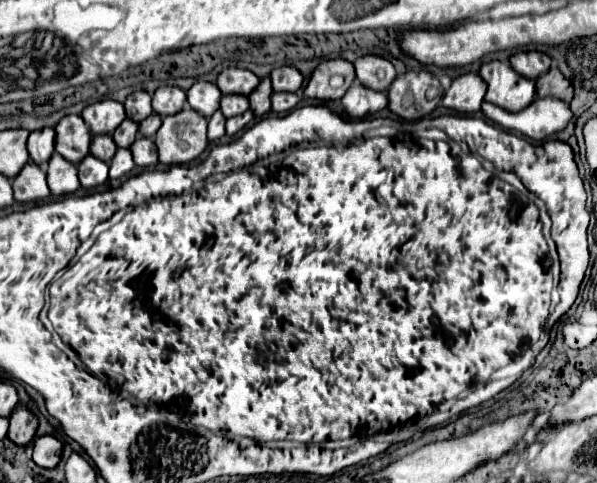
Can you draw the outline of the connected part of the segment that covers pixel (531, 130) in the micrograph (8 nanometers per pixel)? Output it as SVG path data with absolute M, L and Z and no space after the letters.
M536 98L520 112L508 112L490 102L482 102L482 112L502 128L518 130L532 140L544 140L564 130L572 118L570 106L558 98Z

